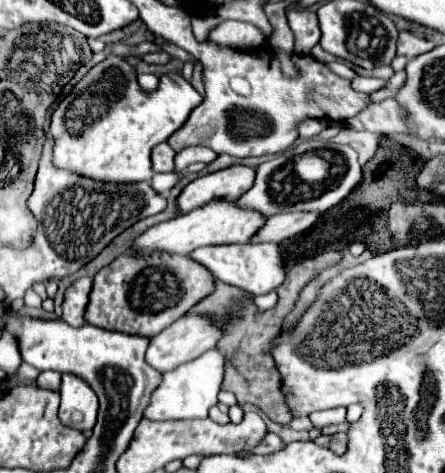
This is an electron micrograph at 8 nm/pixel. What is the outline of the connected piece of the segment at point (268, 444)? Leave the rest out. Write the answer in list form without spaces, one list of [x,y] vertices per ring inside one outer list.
[[[268,432],[266,438],[264,438],[264,444],[258,444],[254,450],[250,450],[248,456],[252,456],[252,454],[270,454],[270,452],[276,452],[280,448],[284,448],[284,442],[276,434]]]

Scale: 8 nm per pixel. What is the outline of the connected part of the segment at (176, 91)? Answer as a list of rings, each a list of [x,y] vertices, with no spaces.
[[[108,56],[104,62],[96,64],[58,104],[50,122],[50,134],[54,138],[54,166],[68,168],[96,182],[112,184],[130,184],[130,182],[150,182],[154,176],[150,152],[156,144],[166,142],[172,132],[176,132],[188,118],[188,114],[202,102],[202,96],[178,74],[160,76],[158,90],[146,94],[138,88],[136,68],[130,66],[124,58]]]

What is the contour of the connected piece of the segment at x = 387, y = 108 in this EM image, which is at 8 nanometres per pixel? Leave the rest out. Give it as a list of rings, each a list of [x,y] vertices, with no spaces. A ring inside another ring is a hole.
[[[386,98],[378,104],[370,104],[364,112],[356,114],[348,120],[348,126],[354,130],[370,130],[370,132],[400,132],[408,134],[402,122],[402,112],[392,98]]]

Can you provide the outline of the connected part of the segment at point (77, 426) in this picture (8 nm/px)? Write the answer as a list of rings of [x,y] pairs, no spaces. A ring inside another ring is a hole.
[[[64,374],[60,396],[62,396],[58,412],[60,422],[80,432],[92,430],[98,412],[98,398],[94,390],[82,378],[74,374]]]

